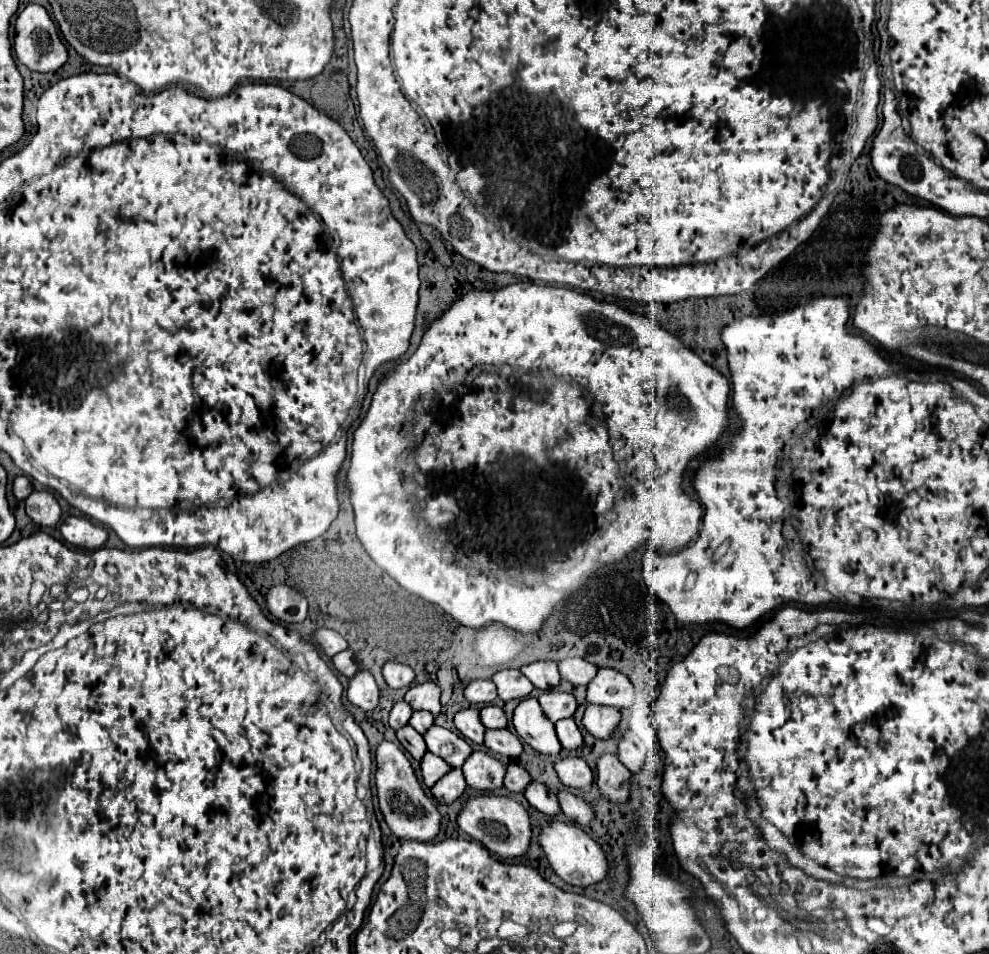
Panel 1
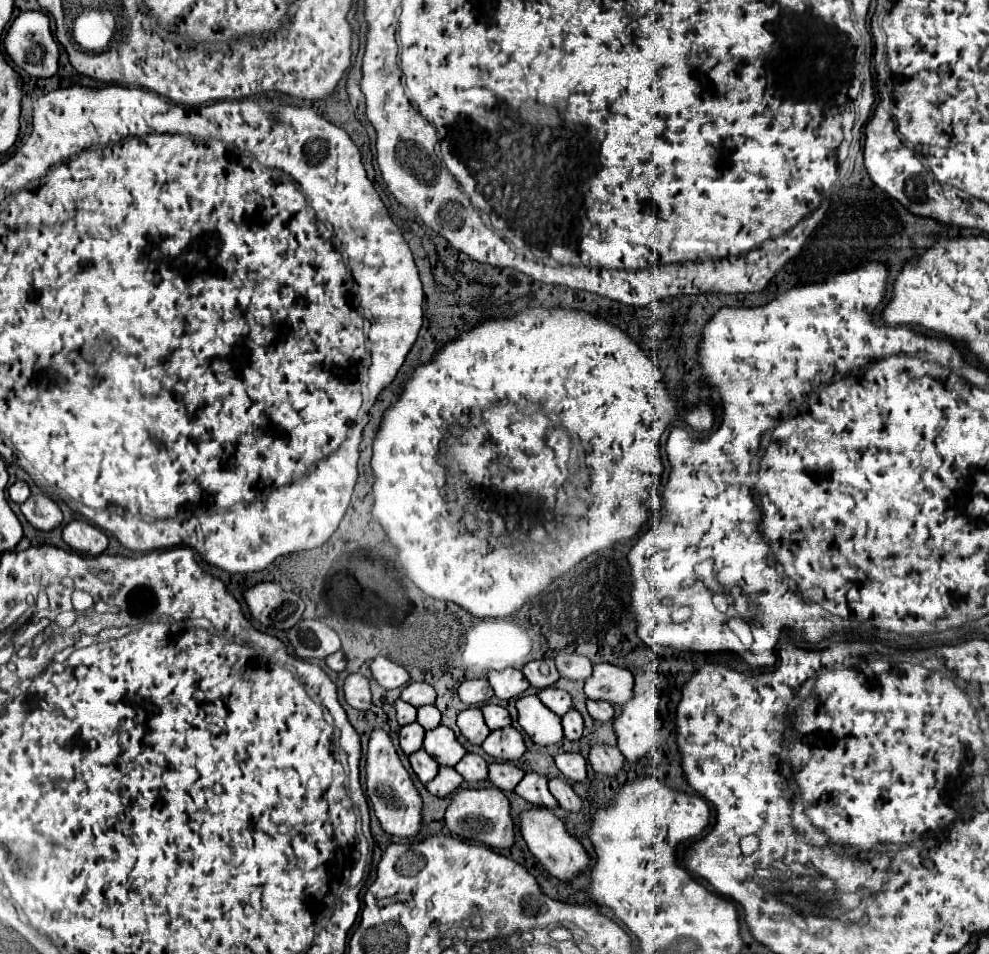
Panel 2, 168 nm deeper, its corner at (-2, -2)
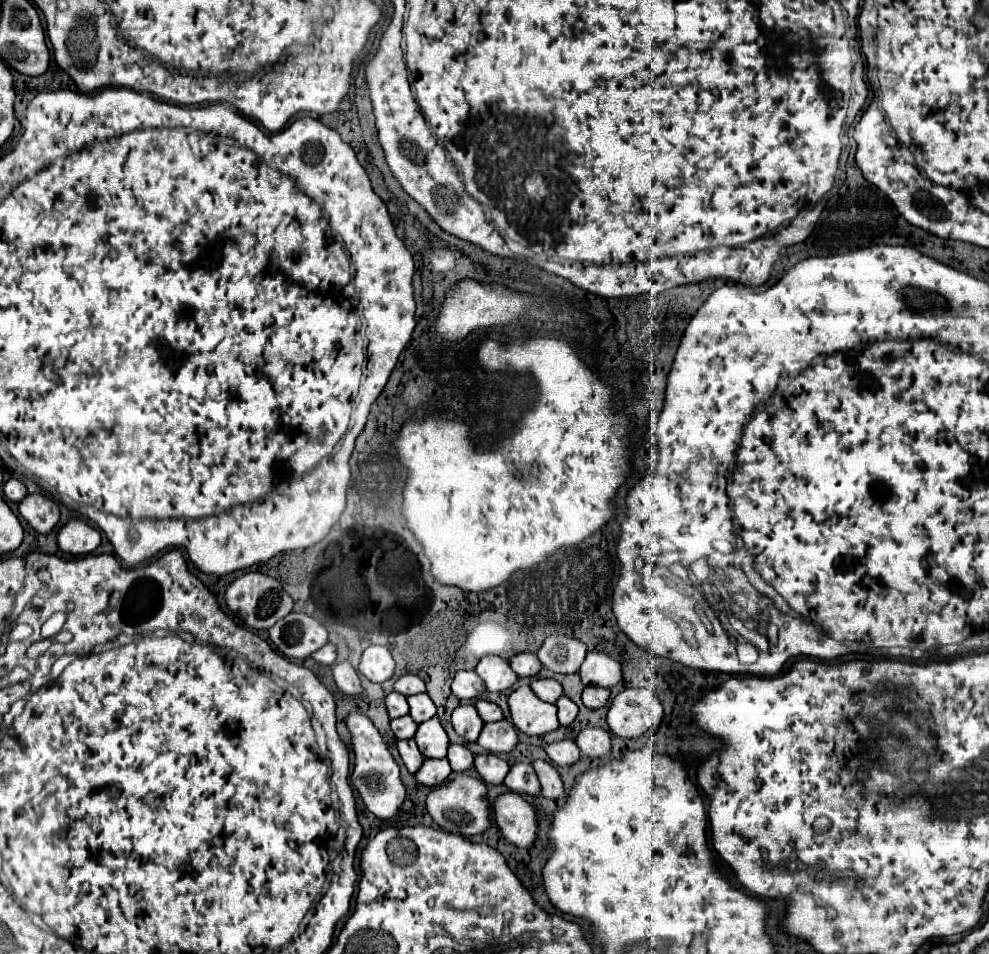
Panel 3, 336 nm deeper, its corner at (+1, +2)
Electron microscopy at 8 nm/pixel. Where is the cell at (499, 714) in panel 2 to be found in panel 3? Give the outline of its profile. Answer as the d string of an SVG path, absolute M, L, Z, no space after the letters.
M478 700L476 710L484 722L498 722L504 718L502 710L494 702L488 702L488 700Z

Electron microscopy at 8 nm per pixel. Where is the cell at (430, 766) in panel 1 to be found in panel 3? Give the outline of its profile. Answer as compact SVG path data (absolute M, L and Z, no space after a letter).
M410 738L410 740L398 740L398 742L396 742L396 746L398 746L400 758L402 758L402 762L406 764L408 772L410 772L410 774L414 774L414 772L422 766L422 762L424 762L424 756L420 754L420 750L418 750L416 742L414 742L412 738Z

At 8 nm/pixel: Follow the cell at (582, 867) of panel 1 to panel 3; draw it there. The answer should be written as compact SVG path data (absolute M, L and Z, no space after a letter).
M516 792L500 794L492 802L492 812L496 826L510 844L520 848L530 848L534 844L538 832L536 812L532 804L526 802L520 794Z

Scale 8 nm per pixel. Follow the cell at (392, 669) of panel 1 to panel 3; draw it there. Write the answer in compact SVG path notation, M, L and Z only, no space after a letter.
M368 646L362 652L358 670L372 682L384 682L394 674L394 658L386 646Z

